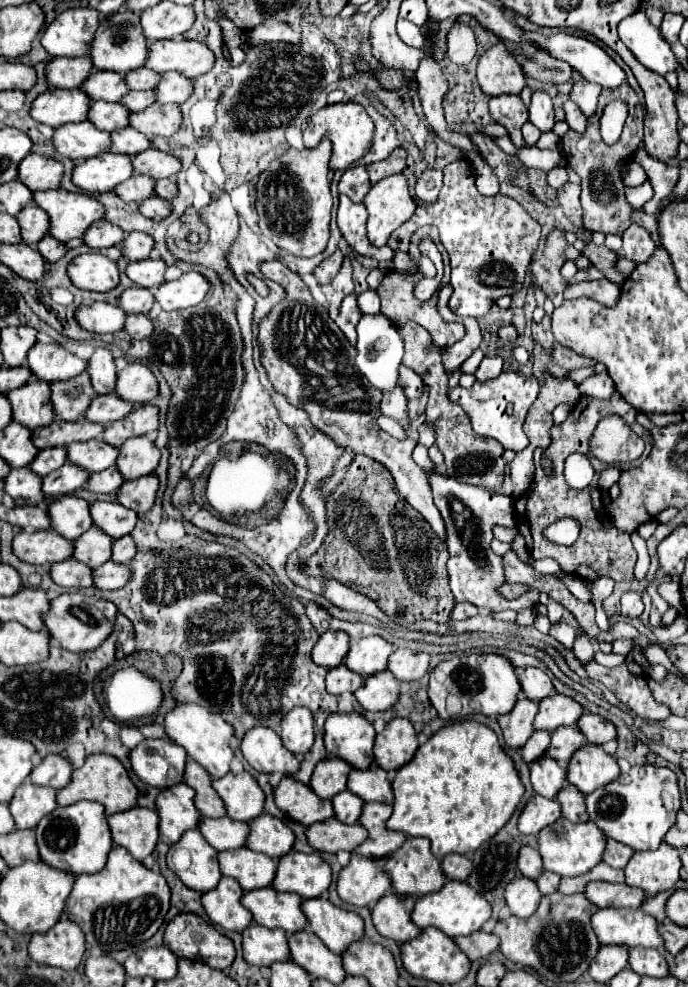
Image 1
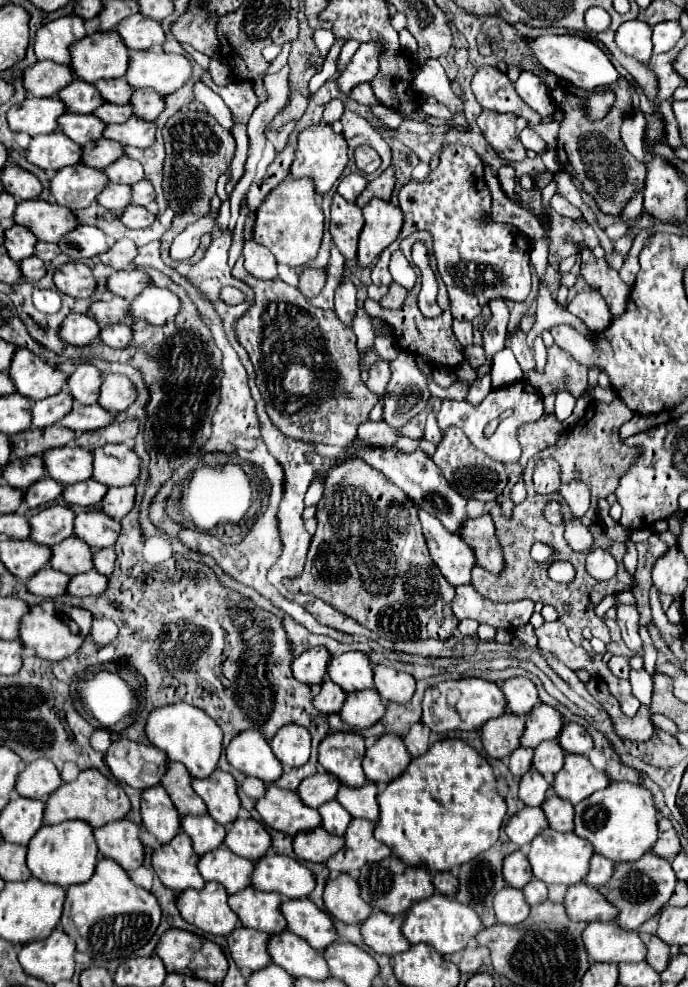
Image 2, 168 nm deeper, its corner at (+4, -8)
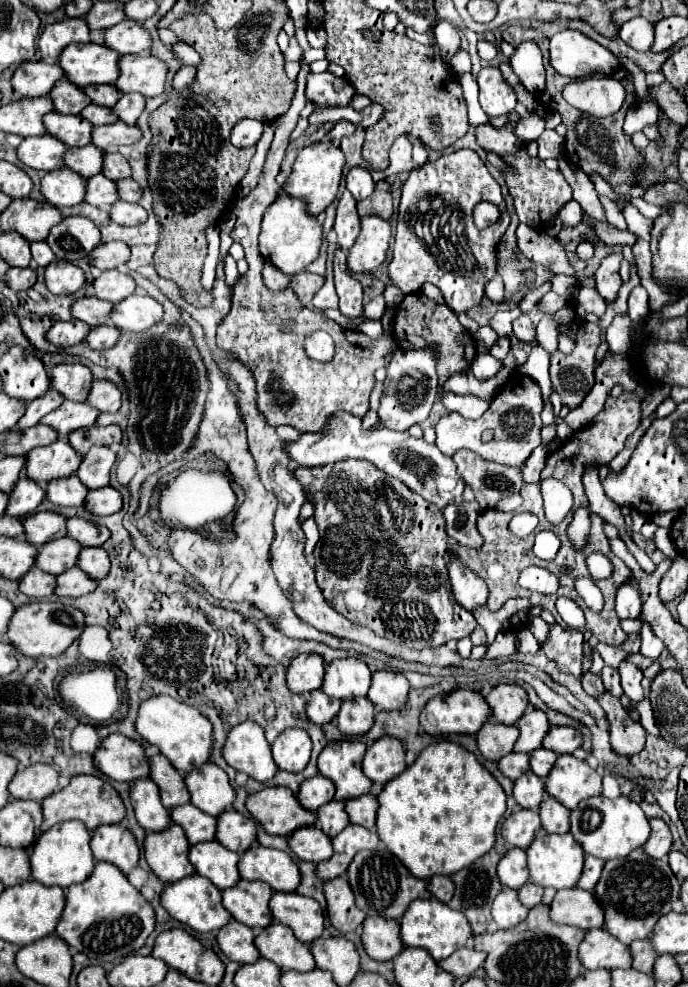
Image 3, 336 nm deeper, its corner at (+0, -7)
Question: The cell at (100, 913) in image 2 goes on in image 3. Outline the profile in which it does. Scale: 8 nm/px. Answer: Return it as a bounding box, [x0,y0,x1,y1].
[56,862,154,962]

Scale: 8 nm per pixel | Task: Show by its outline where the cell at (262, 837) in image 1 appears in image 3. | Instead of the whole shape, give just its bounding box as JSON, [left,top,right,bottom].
[216,808,256,852]

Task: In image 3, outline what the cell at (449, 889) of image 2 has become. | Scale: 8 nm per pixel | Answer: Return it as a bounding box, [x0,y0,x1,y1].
[428,876,454,904]

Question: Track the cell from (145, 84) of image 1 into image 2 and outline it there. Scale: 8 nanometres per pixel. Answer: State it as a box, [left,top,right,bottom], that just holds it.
[94,79,132,105]

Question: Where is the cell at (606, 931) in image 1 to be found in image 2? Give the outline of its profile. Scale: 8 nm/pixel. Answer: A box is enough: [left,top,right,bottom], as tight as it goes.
[584,923,646,963]

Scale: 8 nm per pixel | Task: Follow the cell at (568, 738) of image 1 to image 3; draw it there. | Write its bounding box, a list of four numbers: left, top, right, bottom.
[530,748,556,780]

